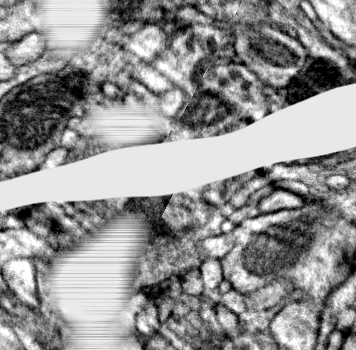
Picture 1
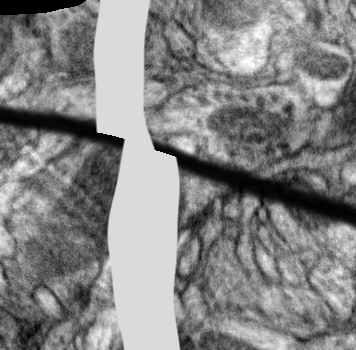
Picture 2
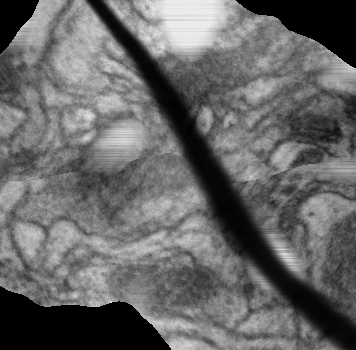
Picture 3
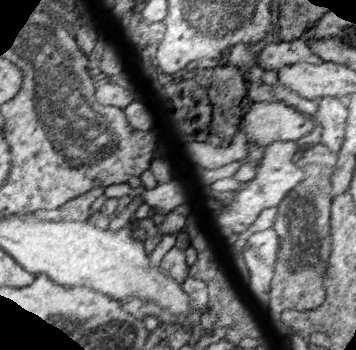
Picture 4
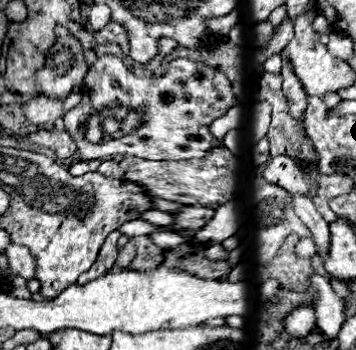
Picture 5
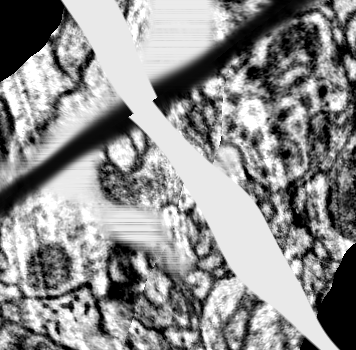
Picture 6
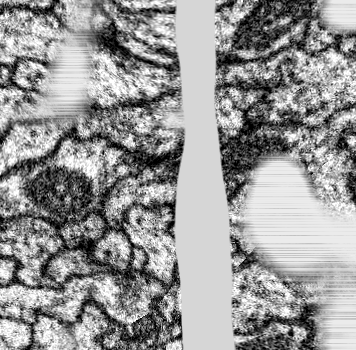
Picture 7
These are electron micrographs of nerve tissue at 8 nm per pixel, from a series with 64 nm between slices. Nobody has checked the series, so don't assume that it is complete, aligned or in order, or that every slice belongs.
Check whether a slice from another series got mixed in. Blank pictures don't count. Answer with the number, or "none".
7

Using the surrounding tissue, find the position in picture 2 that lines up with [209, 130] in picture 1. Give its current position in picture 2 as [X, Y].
[246, 147]

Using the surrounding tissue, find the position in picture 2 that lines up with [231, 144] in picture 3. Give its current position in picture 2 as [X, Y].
[306, 155]

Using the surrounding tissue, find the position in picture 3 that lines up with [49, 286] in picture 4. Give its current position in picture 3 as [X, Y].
[53, 10]

